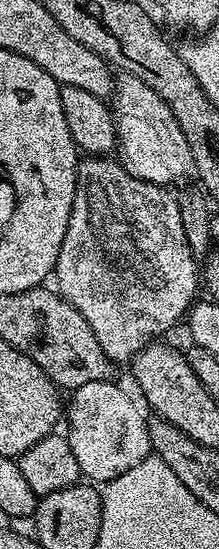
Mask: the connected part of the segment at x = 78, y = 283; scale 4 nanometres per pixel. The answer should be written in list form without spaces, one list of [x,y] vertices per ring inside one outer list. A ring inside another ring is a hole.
[[[87,156],[79,163],[75,195],[73,196],[73,208],[69,216],[69,224],[65,228],[65,240],[61,240],[61,252],[57,256],[57,264],[53,271],[54,281],[59,281],[57,285],[58,293],[62,295],[65,302],[81,312],[86,323],[93,328],[93,333],[97,336],[97,341],[101,344],[101,349],[109,360],[114,364],[130,363],[135,355],[140,354],[146,346],[164,337],[163,333],[178,320],[188,313],[193,305],[196,294],[191,291],[191,263],[195,261],[190,252],[189,242],[185,238],[185,231],[181,224],[181,212],[176,195],[171,195],[170,189],[154,186],[152,182],[146,182],[140,178],[135,178],[126,168],[122,161],[111,156]]]

